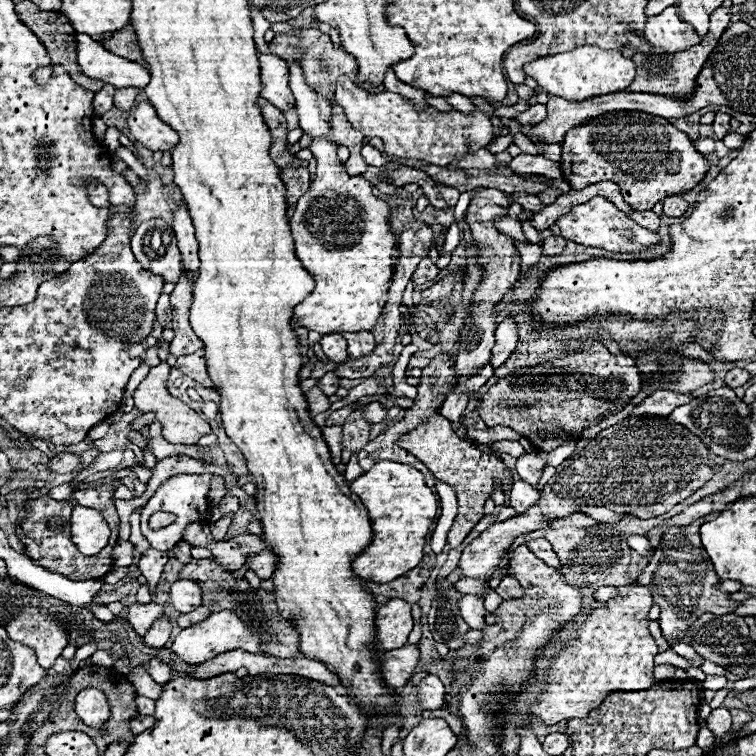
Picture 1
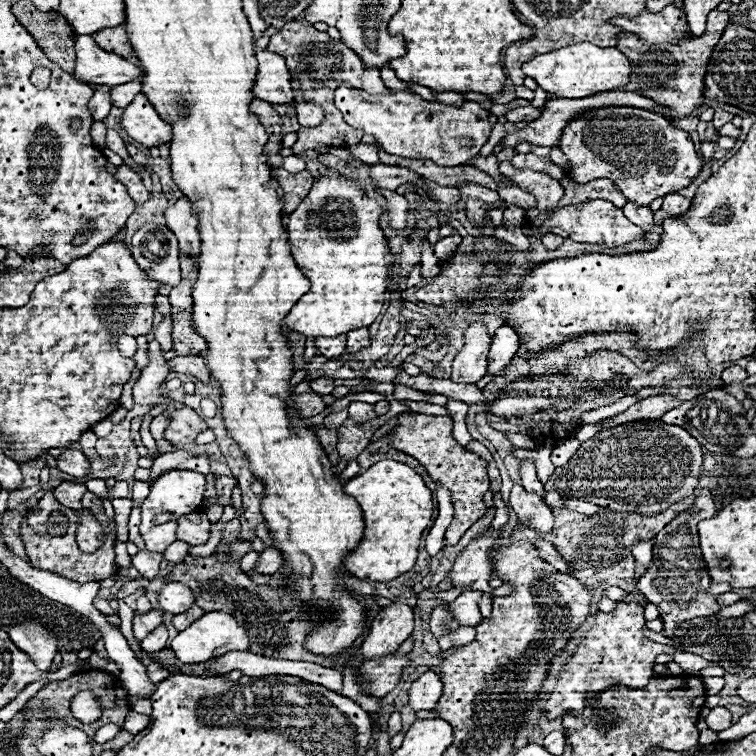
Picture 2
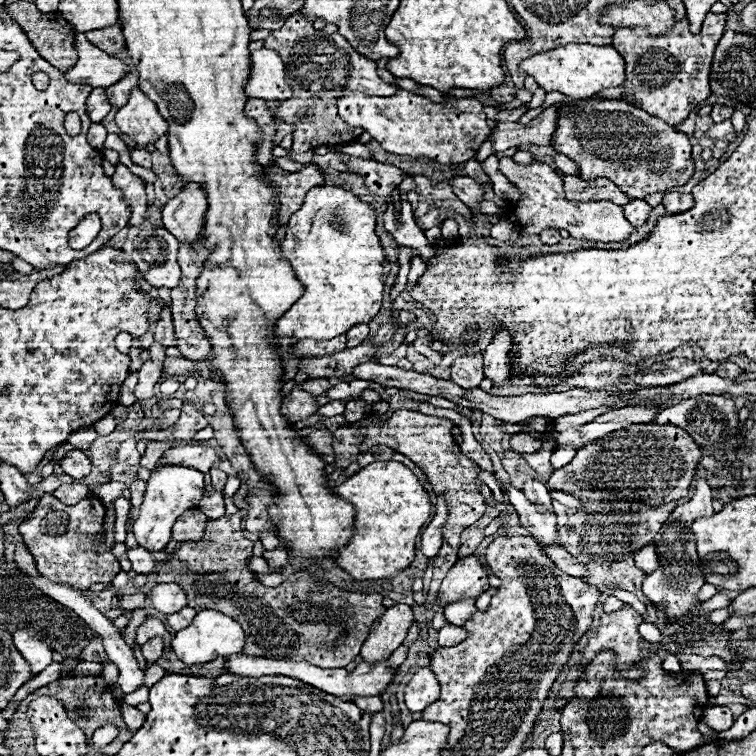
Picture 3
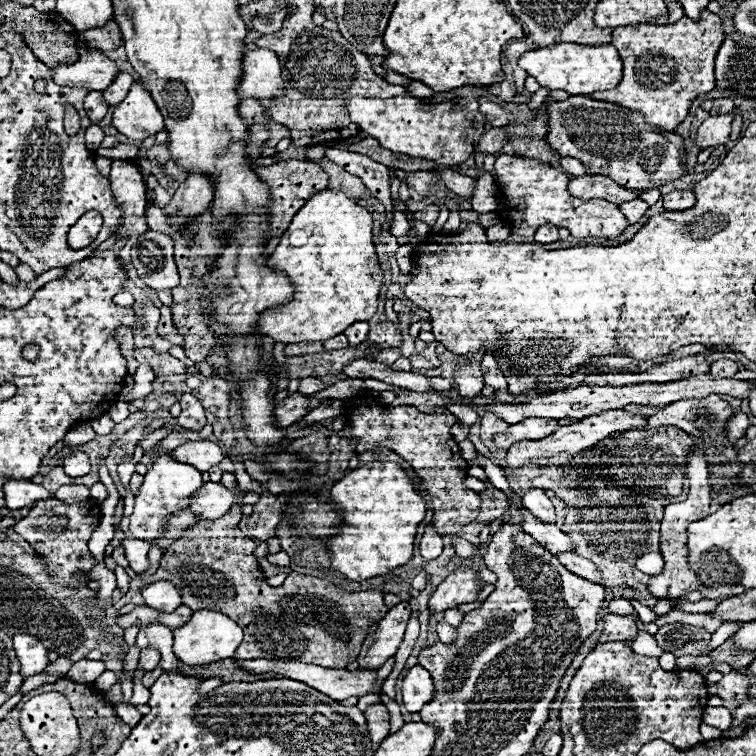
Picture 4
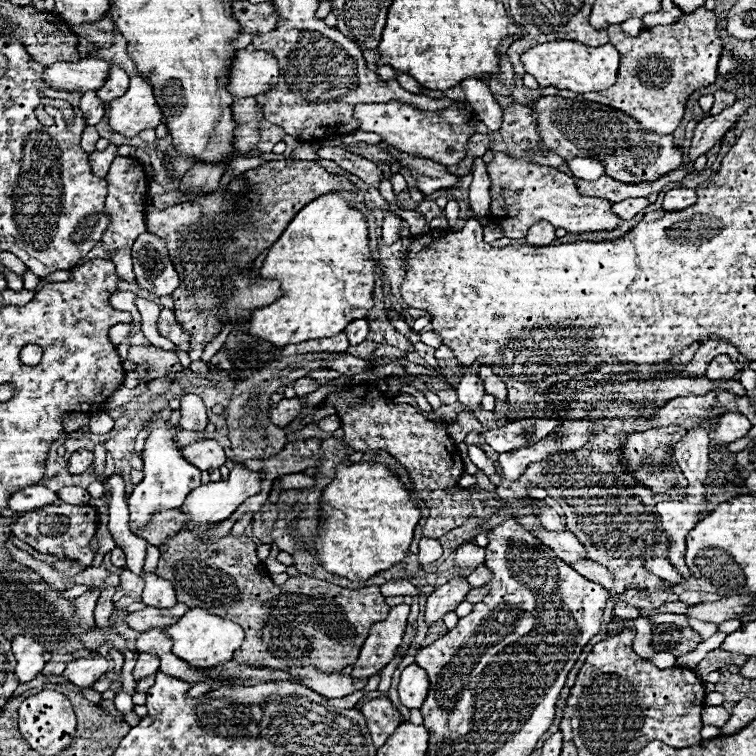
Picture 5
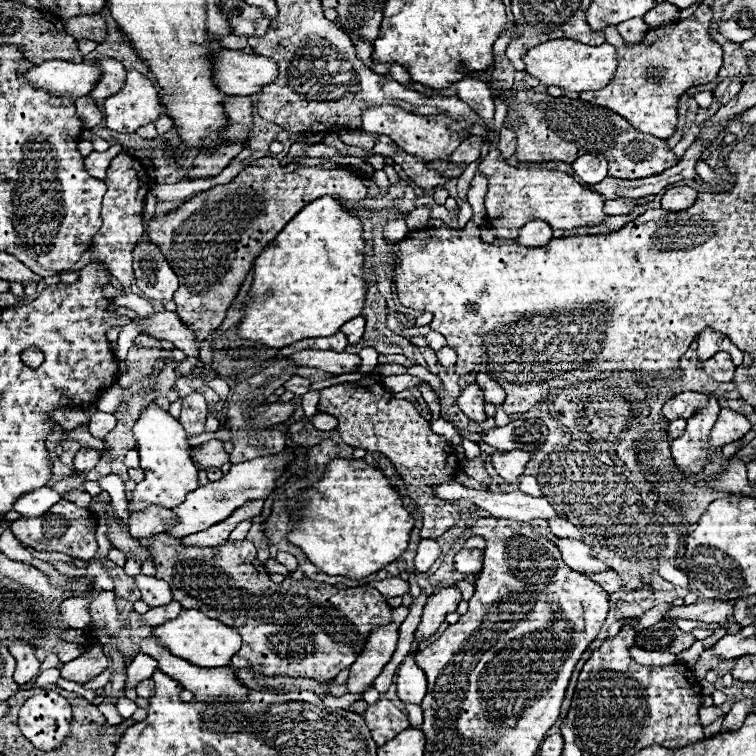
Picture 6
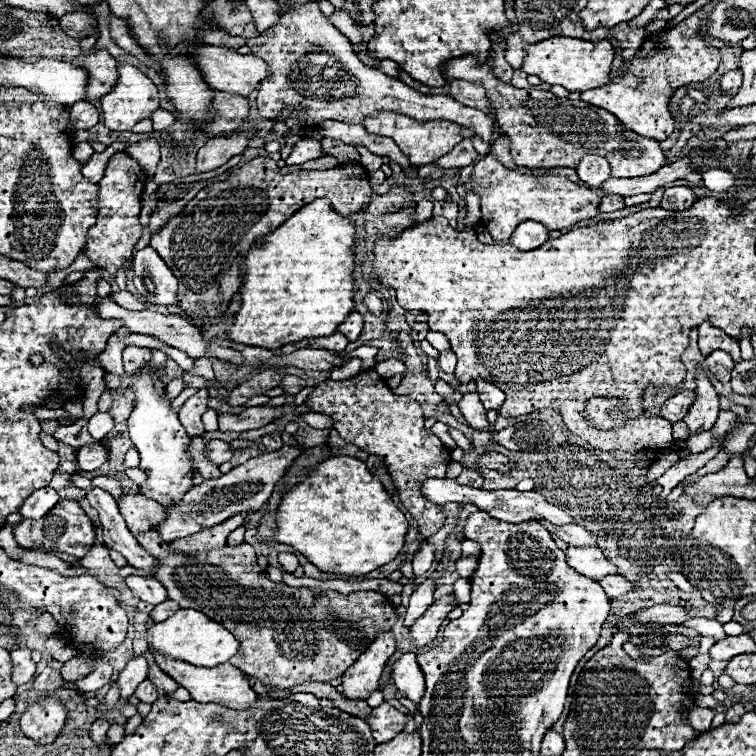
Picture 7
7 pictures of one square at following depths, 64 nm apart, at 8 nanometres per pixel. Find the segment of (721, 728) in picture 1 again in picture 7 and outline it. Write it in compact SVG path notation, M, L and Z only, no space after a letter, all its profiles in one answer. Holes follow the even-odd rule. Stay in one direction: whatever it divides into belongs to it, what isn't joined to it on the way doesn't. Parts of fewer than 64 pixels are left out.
M692 706L692 708L688 710L688 724L690 724L694 730L698 730L698 732L710 730L710 722L712 722L714 714L716 714L716 710Z

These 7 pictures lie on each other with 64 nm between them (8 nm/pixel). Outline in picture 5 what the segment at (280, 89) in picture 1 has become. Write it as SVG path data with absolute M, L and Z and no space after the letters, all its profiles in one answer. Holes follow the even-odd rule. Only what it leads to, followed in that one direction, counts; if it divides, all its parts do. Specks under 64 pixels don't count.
M236 50L232 56L226 90L234 98L256 96L276 86L278 78L280 78L280 70L272 54L260 50L252 50L252 52Z

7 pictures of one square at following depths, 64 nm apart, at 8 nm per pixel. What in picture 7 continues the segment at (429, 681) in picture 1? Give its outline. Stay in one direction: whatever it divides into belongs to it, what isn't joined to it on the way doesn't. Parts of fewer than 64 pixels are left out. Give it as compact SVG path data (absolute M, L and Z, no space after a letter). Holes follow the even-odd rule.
M414 652L402 654L390 664L390 678L398 686L398 690L414 704L418 704L424 696L424 674L416 662Z

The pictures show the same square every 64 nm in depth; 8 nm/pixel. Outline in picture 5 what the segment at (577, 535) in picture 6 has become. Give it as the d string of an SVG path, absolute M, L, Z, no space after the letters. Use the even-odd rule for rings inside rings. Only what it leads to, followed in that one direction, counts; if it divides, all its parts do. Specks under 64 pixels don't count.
M554 508L542 510L542 512L538 514L538 518L542 520L542 526L544 526L546 530L552 530L552 532L566 532L566 530L568 530L566 524L562 522L562 518L556 514Z

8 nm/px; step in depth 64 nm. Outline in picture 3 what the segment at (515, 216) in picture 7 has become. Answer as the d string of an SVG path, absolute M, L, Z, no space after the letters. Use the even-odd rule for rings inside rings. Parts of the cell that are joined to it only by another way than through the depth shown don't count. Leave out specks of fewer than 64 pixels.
M500 158L498 170L508 178L512 186L518 188L520 200L504 206L506 214L516 216L518 228L526 234L540 234L540 230L566 228L572 238L578 240L596 240L596 242L622 242L630 236L632 224L624 218L624 210L608 200L598 202L568 202L564 198L564 178L550 168L546 162L518 164L512 158Z

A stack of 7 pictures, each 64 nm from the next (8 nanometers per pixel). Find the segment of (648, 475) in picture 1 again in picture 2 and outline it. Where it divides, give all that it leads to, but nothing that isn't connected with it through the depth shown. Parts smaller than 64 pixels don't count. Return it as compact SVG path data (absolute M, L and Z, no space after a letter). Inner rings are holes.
M638 420L628 422L624 426L616 426L612 430L602 430L594 438L582 442L574 458L562 466L556 468L552 478L546 482L546 506L550 508L562 508L562 498L574 498L574 500L586 500L598 506L608 506L612 500L618 504L674 504L678 500L684 500L692 494L692 490L698 486L698 478L702 476L702 446L692 438L684 428L674 424L664 424L660 420ZM502 528L486 530L482 538L470 542L464 548L464 552L456 558L452 572L448 574L454 588L468 588L474 592L487 593L491 600L494 600L493 589L488 584L490 574L492 574L490 552L492 552L492 546L498 544L500 536L502 536Z

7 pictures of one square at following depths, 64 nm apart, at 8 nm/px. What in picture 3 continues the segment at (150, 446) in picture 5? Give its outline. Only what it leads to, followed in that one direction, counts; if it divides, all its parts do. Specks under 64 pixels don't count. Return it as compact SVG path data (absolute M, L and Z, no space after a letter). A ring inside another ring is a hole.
M172 464L158 466L152 472L150 480L146 482L146 492L144 492L144 500L140 504L140 514L132 524L138 544L150 552L162 550L170 542L174 518L178 518L184 510L194 508L196 502L200 500L202 490L204 490L204 474L202 472L198 472L194 468L186 468L186 466L172 466Z

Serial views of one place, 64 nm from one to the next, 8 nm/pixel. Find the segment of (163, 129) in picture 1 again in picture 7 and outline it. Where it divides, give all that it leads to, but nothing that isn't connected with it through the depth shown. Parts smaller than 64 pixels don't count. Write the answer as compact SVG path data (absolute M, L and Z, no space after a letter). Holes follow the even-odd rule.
M118 62L118 80L114 84L114 88L104 94L100 98L100 106L104 112L104 124L110 130L132 130L132 126L142 120L142 118L150 118L152 112L160 106L160 98L158 98L158 88L154 86L154 82L144 76L136 66L126 64L126 62Z

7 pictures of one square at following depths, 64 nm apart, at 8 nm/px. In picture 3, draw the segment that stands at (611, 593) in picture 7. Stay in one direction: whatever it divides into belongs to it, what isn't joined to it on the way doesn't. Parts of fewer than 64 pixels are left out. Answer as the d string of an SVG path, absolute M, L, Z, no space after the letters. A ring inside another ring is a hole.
M542 546L544 548L544 552L556 562L556 566L560 566L560 570L564 570L566 574L572 574L572 576L578 576L578 578L584 578L584 576L588 576L588 566L586 564L582 564L582 562L578 562L568 550L564 550L564 548L546 548L546 546Z

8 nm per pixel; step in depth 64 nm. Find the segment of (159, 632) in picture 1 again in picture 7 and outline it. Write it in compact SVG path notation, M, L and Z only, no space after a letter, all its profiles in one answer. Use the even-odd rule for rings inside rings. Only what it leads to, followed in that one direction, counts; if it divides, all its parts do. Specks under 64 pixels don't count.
M136 656L132 658L124 670L118 674L116 682L118 684L118 690L120 690L120 700L126 702L132 694L134 694L134 688L144 682L148 678L148 662L142 658L142 656Z

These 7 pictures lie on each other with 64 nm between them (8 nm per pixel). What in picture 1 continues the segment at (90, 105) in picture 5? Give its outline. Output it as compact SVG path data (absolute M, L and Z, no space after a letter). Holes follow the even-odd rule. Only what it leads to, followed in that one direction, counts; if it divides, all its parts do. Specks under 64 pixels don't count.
M104 84L104 88L100 92L96 92L94 100L92 100L92 108L94 108L94 114L96 116L102 116L106 114L114 104L112 104L112 94L114 94L114 86L112 84Z

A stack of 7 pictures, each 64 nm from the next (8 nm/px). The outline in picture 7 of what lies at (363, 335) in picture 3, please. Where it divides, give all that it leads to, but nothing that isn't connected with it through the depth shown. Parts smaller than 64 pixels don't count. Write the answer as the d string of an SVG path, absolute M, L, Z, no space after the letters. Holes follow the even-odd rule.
M352 312L336 330L338 330L340 334L344 334L350 342L354 342L354 340L360 336L360 332L362 332L362 324L364 324L362 316L360 316L358 312Z

